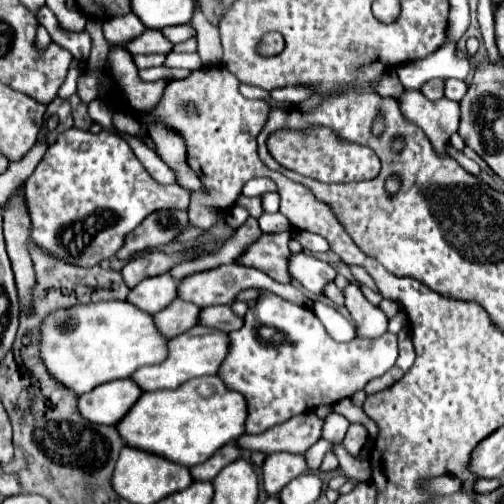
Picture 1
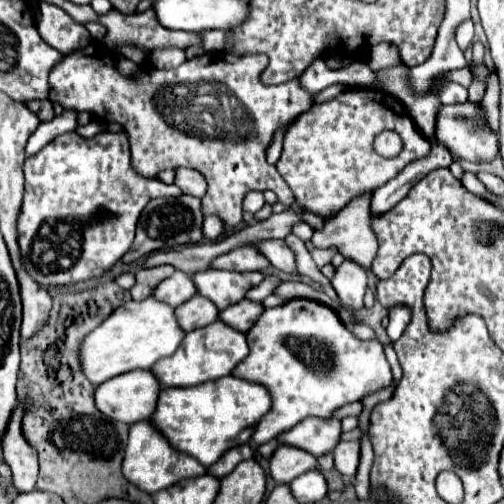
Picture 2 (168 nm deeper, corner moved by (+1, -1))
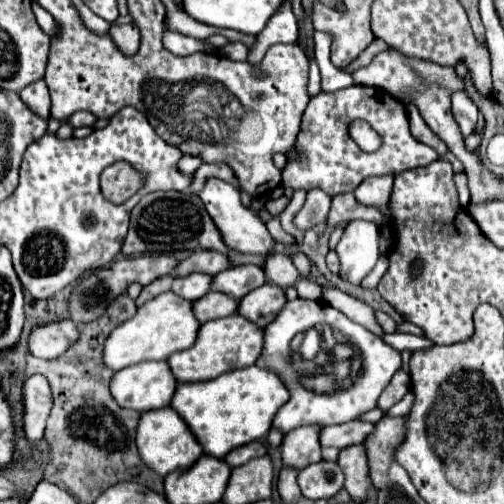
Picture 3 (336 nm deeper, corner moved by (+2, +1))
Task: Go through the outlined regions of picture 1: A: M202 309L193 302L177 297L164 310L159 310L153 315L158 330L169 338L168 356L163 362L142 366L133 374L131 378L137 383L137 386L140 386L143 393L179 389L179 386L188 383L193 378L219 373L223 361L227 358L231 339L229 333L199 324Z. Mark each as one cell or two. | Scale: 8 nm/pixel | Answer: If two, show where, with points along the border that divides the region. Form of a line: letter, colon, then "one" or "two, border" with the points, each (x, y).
A: two, border (198, 323), (183, 331), (169, 339)

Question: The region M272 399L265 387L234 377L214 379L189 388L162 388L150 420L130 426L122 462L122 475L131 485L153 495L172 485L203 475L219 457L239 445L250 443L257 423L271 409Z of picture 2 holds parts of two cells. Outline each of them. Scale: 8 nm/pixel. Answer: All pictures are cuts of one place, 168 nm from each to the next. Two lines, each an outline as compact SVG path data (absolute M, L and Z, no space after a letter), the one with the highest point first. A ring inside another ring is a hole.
M230 374L226 375L226 378L214 379L189 388L162 388L155 411L151 414L150 423L163 434L163 438L173 449L194 457L200 465L208 468L216 463L225 451L244 443L250 443L257 423L271 409L271 402L272 399L263 385L250 383Z
M150 420L139 421L130 426L122 462L122 475L126 481L144 493L153 495L185 479L199 477L206 471L207 468L200 465L194 457L173 449L163 438L163 434L152 426Z

